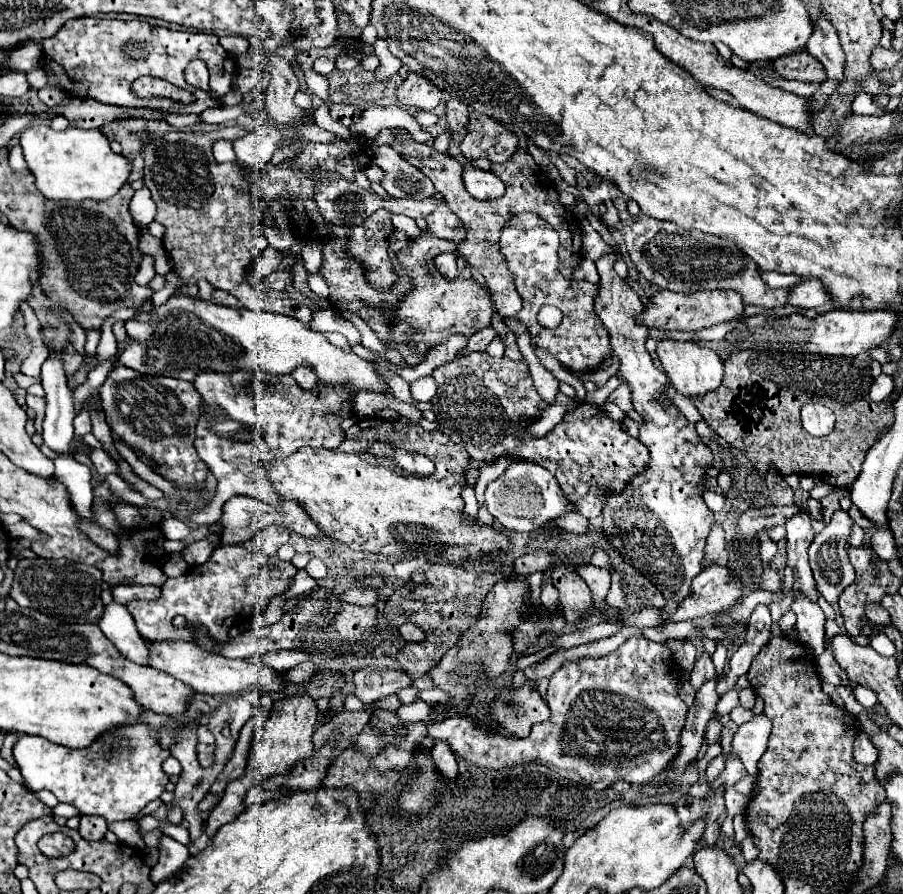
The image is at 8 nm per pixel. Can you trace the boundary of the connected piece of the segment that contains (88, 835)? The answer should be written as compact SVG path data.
M81 815L81 825L79 825L81 837L89 841L103 839L107 833L107 821L103 817L94 815Z

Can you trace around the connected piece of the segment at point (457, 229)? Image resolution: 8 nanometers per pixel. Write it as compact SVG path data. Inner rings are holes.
M441 205L431 215L427 215L427 225L433 235L453 241L455 245L461 245L465 241L465 231L459 223L459 217L453 211L449 211L447 205Z

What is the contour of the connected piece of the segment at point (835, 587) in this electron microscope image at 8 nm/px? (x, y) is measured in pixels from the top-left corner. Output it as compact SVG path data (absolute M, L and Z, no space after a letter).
M839 509L835 511L835 515L831 515L829 525L825 525L825 529L813 539L809 547L809 561L813 567L817 589L823 593L823 597L829 603L835 603L841 591L845 589L841 587L839 551L841 551L841 545L847 543L853 525L855 521L851 519L851 515Z

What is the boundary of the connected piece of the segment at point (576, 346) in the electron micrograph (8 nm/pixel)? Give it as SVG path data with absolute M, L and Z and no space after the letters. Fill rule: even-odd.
M519 213L503 227L501 233L501 255L507 261L515 289L523 299L523 309L513 317L527 327L531 343L549 351L565 369L573 373L595 371L611 351L611 337L605 331L601 319L595 315L595 297L599 293L595 283L565 279L559 273L559 235L535 213ZM543 305L555 305L563 311L563 321L557 329L545 329L537 321L537 313Z

